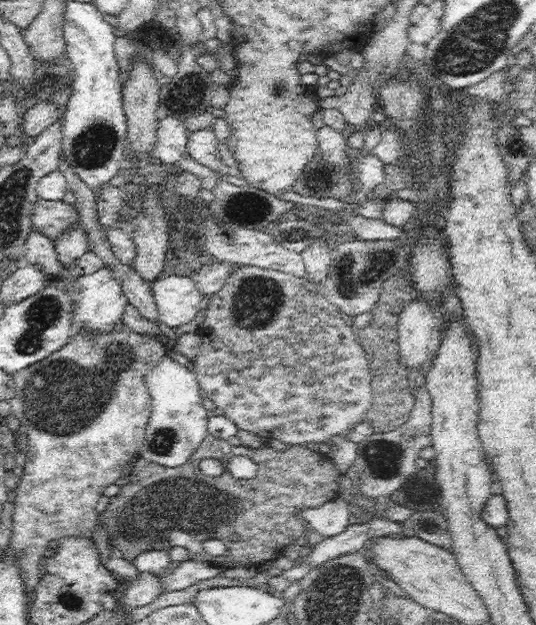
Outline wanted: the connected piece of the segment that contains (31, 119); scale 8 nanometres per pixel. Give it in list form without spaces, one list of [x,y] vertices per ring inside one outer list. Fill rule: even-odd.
[[[52,100],[38,101],[21,115],[20,136],[31,140],[62,117],[64,108]]]

